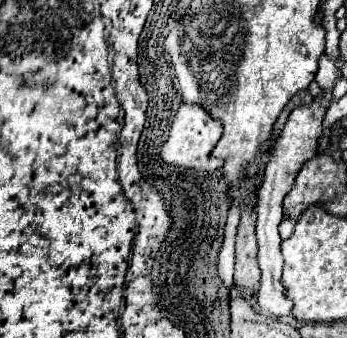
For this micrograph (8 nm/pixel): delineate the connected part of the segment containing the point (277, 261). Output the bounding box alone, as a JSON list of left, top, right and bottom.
[257,91,331,317]

